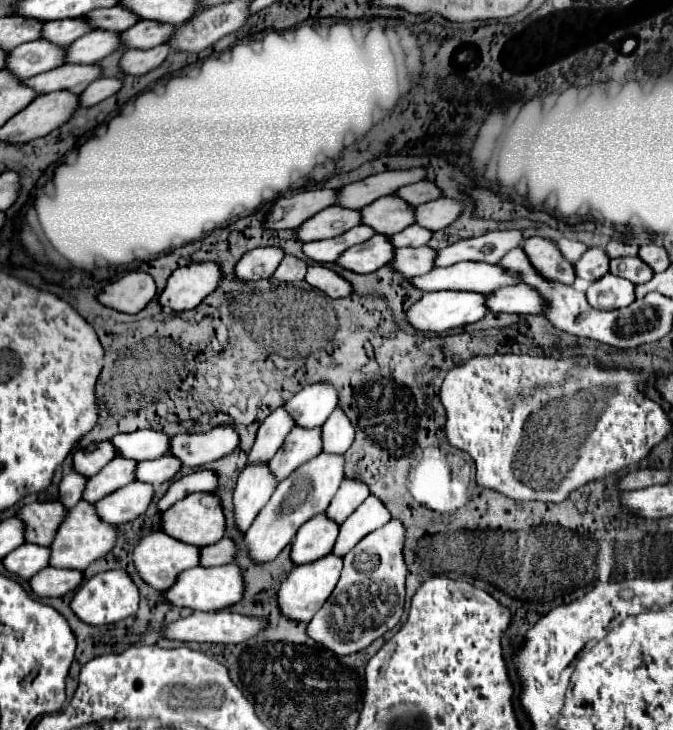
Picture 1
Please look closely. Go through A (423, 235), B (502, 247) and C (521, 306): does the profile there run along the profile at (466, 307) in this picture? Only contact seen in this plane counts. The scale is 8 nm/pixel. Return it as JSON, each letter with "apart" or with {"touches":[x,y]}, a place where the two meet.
{"A":"apart","B":"apart","C":{"touches":[486,303]}}

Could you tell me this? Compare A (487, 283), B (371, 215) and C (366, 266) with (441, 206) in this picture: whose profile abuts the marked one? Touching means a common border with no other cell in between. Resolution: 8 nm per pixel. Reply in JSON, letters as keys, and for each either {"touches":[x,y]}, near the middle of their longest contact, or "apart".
{"A":"apart","B":{"touches":[415,214]},"C":"apart"}

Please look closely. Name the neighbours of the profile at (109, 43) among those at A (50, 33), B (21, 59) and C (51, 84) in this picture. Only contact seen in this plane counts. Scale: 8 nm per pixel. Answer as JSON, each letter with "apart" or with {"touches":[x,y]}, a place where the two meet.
{"A":{"touches":[80,36]},"B":{"touches":[66,54]},"C":{"touches":[80,63]}}

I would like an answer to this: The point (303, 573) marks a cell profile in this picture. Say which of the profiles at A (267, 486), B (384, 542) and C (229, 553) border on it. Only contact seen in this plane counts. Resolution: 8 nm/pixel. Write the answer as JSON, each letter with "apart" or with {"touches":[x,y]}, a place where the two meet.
{"A":"apart","B":{"touches":[331,592]},"C":"apart"}

